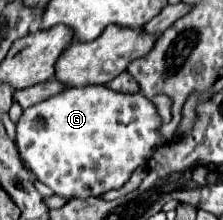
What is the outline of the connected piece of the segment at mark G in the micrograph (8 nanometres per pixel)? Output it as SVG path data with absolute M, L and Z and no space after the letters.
M103 84L65 88L27 110L17 122L17 148L23 164L65 200L101 196L121 188L131 174L151 160L151 154L167 140L161 134L163 120L149 98L115 92Z

